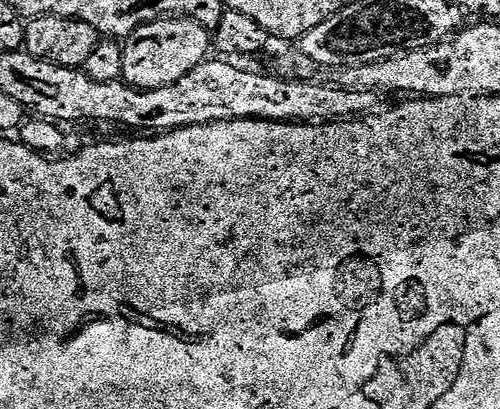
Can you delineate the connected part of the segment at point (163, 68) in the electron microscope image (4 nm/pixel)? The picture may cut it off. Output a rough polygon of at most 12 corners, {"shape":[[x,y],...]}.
{"shape":[[188,17],[123,43],[124,82],[163,89],[206,62],[211,31]]}

